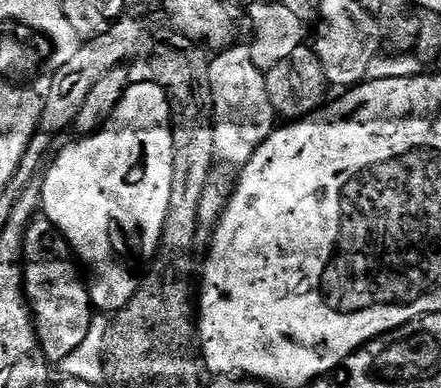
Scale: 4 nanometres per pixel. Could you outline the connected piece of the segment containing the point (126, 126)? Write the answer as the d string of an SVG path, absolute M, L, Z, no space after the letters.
M151 80L134 81L127 88L119 108L95 134L82 137L74 146L65 146L53 163L48 163L41 184L43 216L69 241L70 251L93 273L88 283L89 301L98 311L122 310L135 296L143 267L157 255L157 245L171 204L171 168L173 167L173 128L169 101Z

